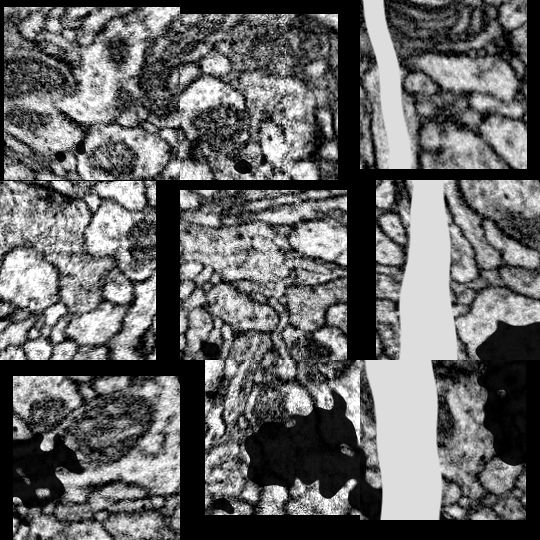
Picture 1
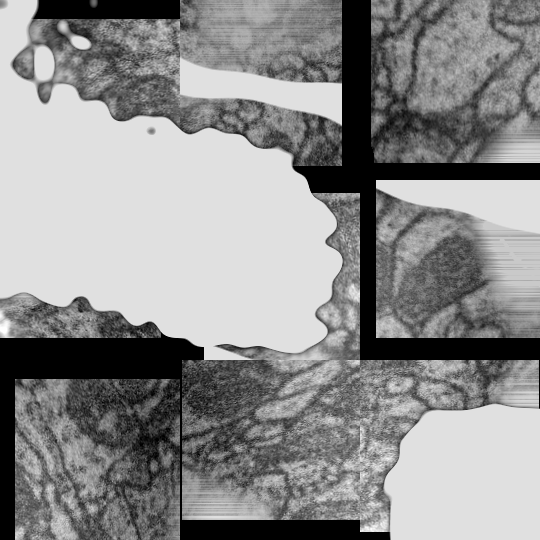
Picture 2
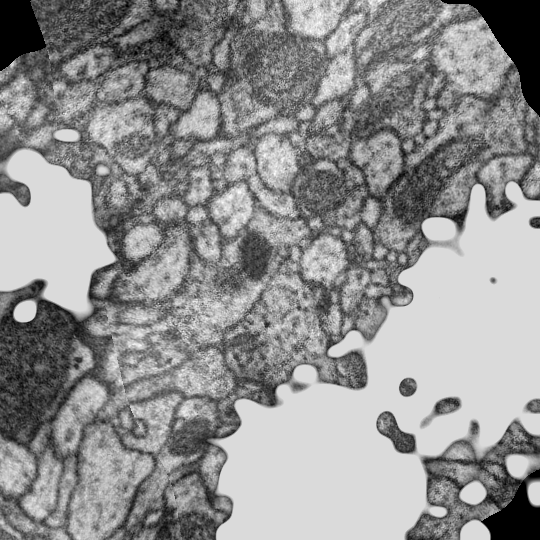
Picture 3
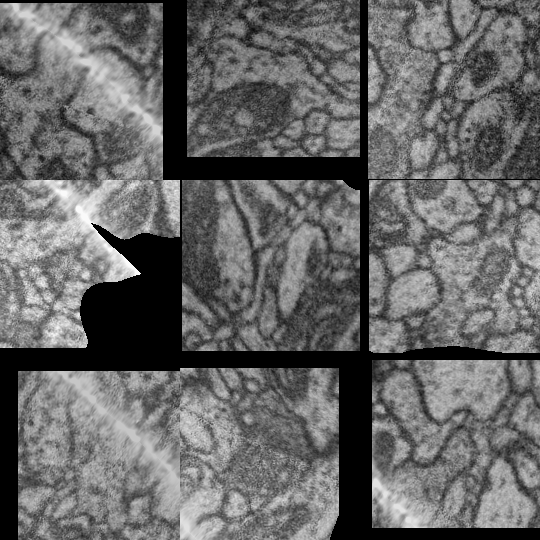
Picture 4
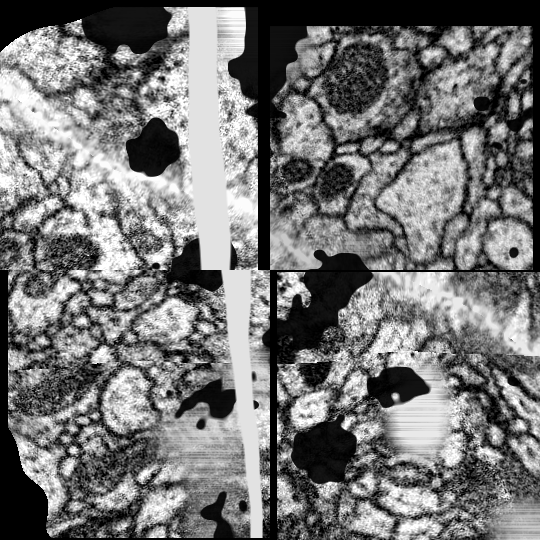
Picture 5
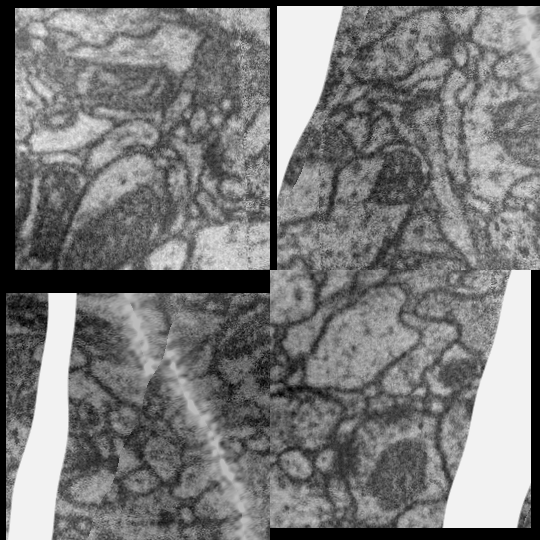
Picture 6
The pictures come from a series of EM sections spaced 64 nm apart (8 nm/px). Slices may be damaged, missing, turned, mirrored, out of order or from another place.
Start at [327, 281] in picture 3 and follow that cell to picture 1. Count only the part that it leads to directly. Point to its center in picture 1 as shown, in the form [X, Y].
[94, 328]

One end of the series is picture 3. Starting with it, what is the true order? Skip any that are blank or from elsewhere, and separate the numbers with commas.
3, 5, 2, 6, 4, 1

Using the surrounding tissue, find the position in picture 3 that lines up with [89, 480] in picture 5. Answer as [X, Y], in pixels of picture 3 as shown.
[416, 76]

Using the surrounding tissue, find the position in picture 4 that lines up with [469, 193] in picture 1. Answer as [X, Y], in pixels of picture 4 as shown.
[206, 278]

